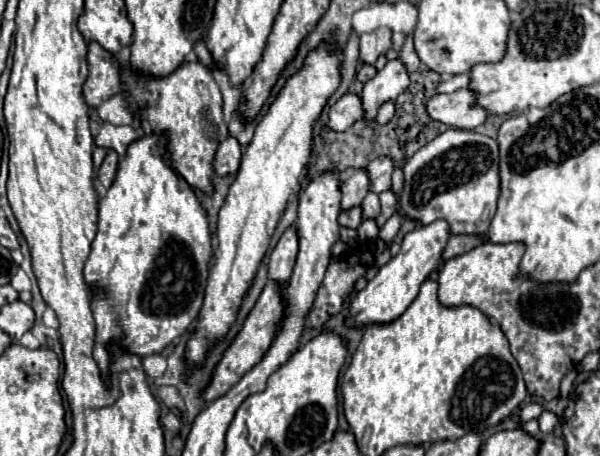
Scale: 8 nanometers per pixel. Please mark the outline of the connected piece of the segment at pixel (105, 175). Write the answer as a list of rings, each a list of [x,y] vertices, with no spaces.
[[[110,150],[110,152],[106,154],[106,158],[104,158],[100,170],[98,170],[98,178],[100,178],[100,182],[102,182],[106,188],[112,184],[114,176],[116,176],[116,170],[118,170],[118,154],[116,154],[114,150]]]

